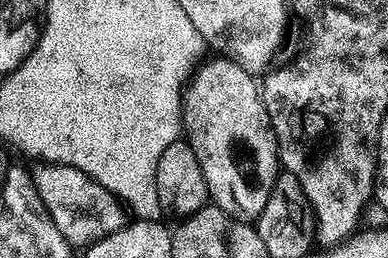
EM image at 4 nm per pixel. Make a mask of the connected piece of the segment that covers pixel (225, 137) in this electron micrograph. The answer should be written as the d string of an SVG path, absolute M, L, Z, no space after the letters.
M213 59L217 60L207 60L194 71L186 87L181 101L183 136L203 166L203 178L209 187L210 201L231 218L256 222L259 214L263 214L263 206L267 206L267 198L271 198L271 190L277 181L277 135L261 101L261 90L254 73L243 70L243 66L233 60Z

